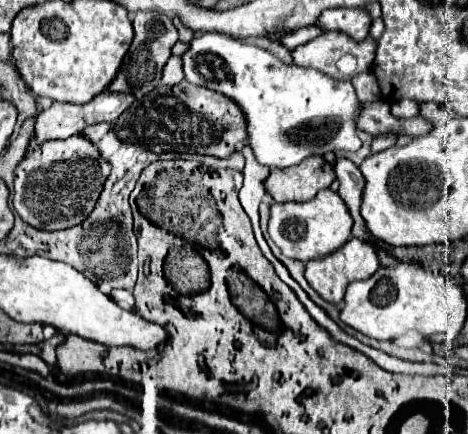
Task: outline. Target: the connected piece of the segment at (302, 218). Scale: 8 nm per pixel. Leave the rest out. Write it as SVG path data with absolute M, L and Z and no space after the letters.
M322 189L312 201L274 203L270 209L268 233L286 257L306 263L340 249L348 239L352 239L352 227L354 219L350 217L350 211L342 197L330 189Z

